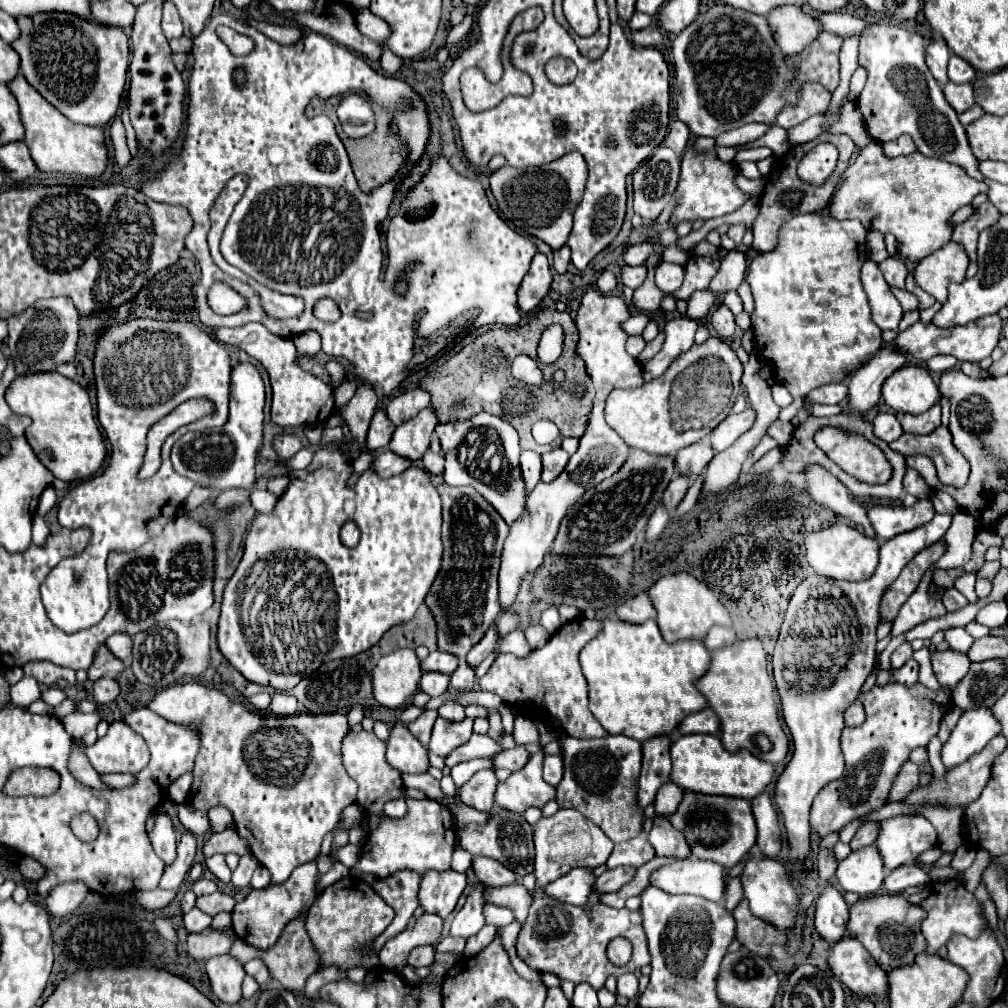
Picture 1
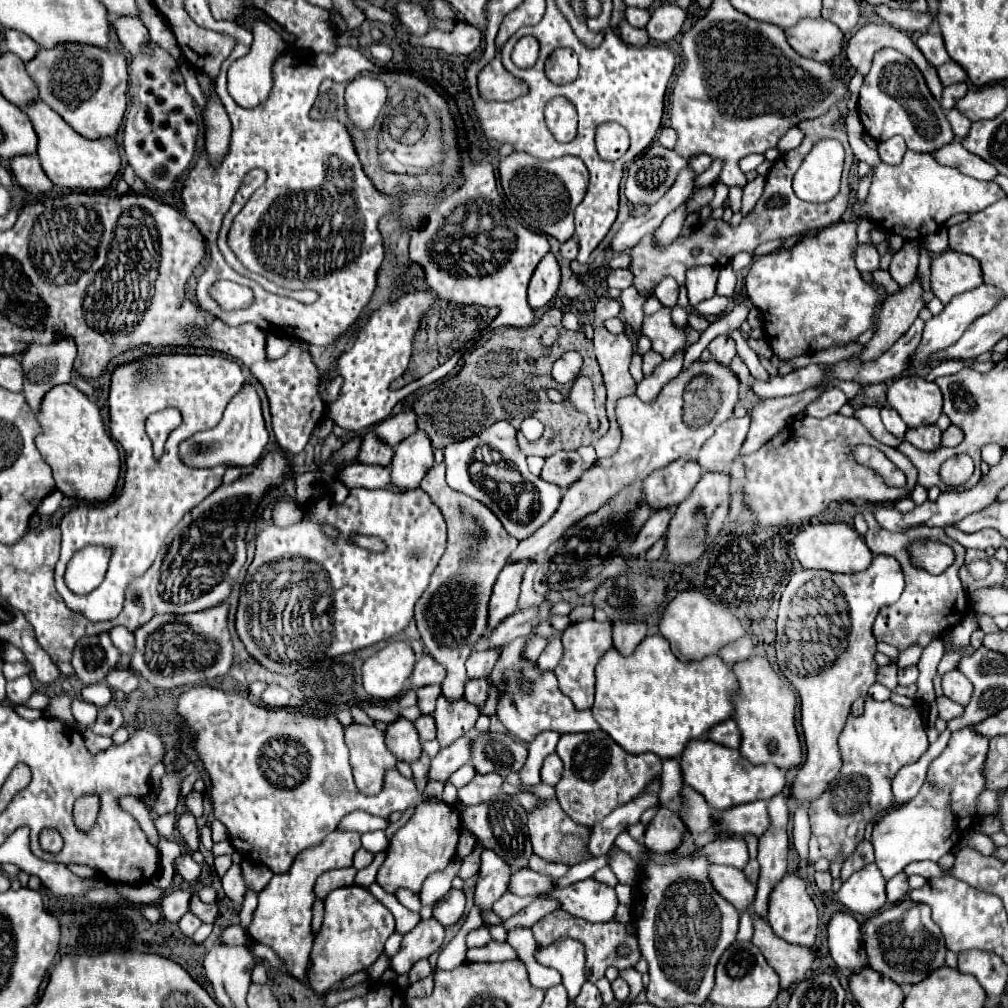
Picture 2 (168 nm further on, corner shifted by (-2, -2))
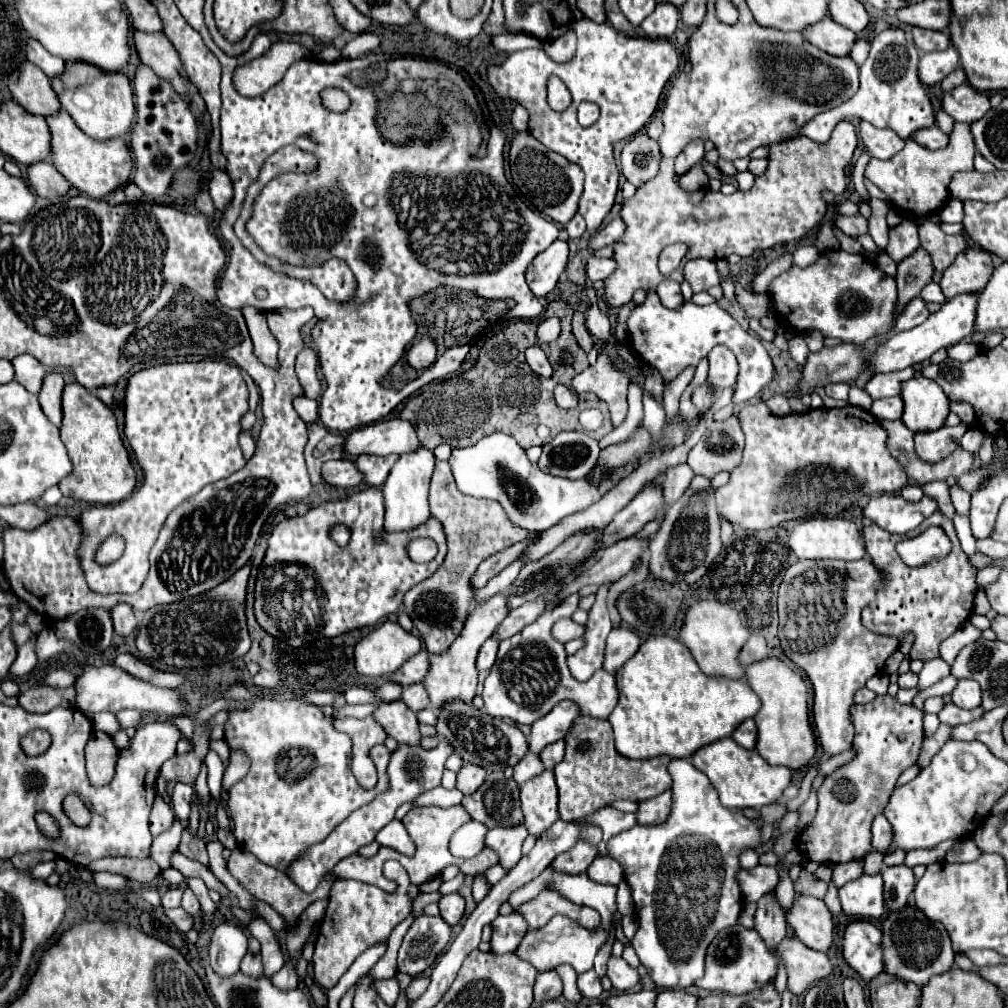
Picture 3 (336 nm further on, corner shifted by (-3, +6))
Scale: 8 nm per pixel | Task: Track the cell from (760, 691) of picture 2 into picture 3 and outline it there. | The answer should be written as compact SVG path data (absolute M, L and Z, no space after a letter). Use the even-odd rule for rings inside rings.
M777 657L763 659L745 667L749 687L759 695L763 707L755 717L759 737L757 751L769 765L785 765L789 769L805 767L817 751L817 741L809 723L809 687L797 669L791 669Z

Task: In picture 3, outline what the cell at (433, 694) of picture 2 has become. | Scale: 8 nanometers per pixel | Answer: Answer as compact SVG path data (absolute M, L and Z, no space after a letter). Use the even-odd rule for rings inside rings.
M415 683L415 685L409 685L403 689L403 695L401 695L403 703L413 709L415 713L429 707L429 697L427 697L427 691L423 687L423 683Z

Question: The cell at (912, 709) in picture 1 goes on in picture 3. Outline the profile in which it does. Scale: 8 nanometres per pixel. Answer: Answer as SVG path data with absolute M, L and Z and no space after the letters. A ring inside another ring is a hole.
M891 695L875 697L867 705L855 705L851 709L851 721L855 725L853 747L857 749L857 757L851 763L839 767L835 773L825 777L821 789L817 791L817 797L819 797L817 815L813 819L813 823L807 829L803 829L797 837L797 843L799 843L797 849L809 861L815 861L815 863L835 863L837 865L837 863L861 859L869 853L869 849L871 849L871 823L873 823L875 815L883 813L883 809L885 809L885 805L887 805L887 801L895 789L899 775L917 763L921 743L925 739L923 711L919 711L915 705L901 705Z

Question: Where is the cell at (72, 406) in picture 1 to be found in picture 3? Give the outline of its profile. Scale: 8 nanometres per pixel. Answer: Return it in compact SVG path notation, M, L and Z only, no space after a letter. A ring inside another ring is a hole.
M77 383L65 385L63 391L61 439L73 463L73 471L59 483L59 489L65 497L93 505L111 505L127 499L133 493L137 485L137 473L121 441L113 411Z

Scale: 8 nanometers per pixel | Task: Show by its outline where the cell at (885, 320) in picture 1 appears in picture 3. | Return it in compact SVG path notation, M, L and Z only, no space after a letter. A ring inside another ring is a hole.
M839 215L835 219L835 225L845 235L863 235L863 233L867 233L867 219L863 215Z

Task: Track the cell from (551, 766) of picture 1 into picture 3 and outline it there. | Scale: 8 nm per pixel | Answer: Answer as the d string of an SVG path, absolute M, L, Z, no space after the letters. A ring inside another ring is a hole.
M561 739L561 741L555 741L555 743L547 745L539 755L541 755L541 761L543 761L545 769L553 769L565 755L565 741Z

